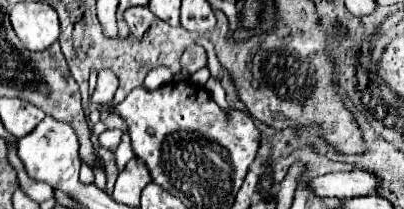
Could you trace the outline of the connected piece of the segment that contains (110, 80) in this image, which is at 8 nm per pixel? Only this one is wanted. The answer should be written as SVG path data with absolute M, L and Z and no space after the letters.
M103 69L99 71L97 75L97 87L91 95L91 103L109 103L115 95L115 89L117 89L117 77L115 73Z

